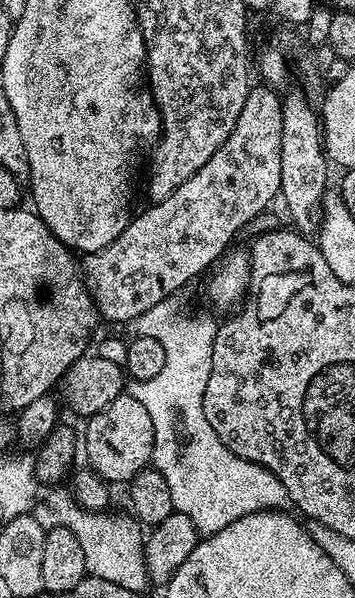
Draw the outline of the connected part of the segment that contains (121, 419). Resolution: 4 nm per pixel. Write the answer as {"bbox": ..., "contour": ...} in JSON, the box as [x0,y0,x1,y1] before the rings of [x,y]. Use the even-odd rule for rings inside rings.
{"bbox":[82,393,154,485],"contour":[[[125,393],[114,397],[110,405],[106,405],[98,413],[87,416],[85,423],[88,424],[84,427],[84,437],[82,433],[82,455],[88,458],[87,466],[105,483],[127,485],[139,471],[145,470],[151,464],[154,449],[154,424],[150,421],[150,413],[146,413],[146,409],[142,406],[142,401],[135,399],[132,394]]]}

